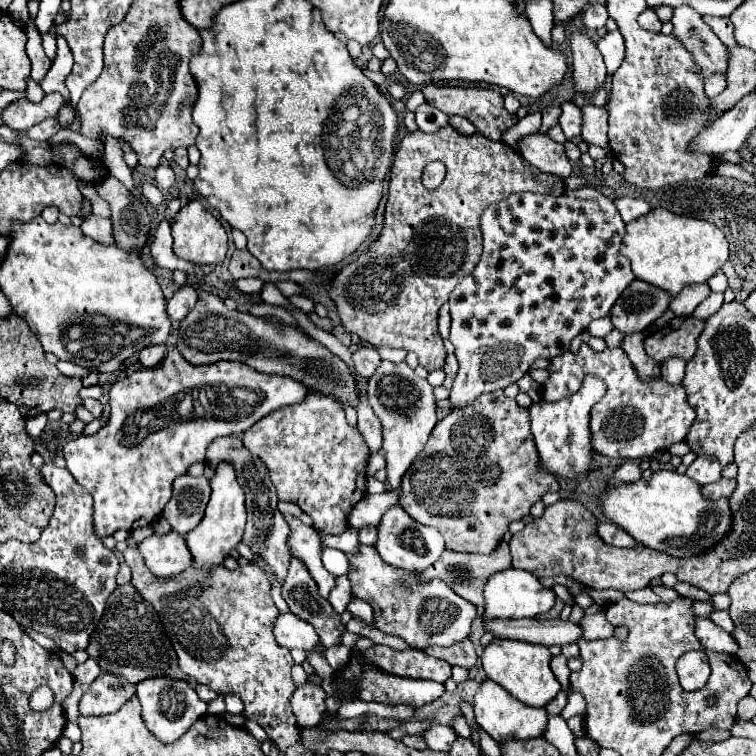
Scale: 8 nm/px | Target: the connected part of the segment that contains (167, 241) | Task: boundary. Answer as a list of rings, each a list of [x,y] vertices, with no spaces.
[[[160,221],[156,231],[154,231],[154,239],[150,243],[150,253],[154,257],[154,261],[160,265],[160,267],[166,267],[166,269],[180,269],[180,271],[194,271],[196,275],[200,275],[200,279],[204,281],[204,273],[200,271],[198,265],[192,265],[180,257],[174,255],[172,251],[172,235],[170,235],[170,223],[168,221]]]

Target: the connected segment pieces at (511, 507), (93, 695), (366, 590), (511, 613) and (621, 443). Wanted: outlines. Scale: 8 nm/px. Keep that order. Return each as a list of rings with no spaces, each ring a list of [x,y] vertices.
[[[492,391],[460,409],[456,407],[438,421],[426,447],[404,475],[398,505],[420,525],[436,527],[446,541],[446,549],[486,555],[498,547],[512,521],[530,515],[530,507],[540,501],[544,493],[558,489],[556,477],[538,469],[528,409],[520,407],[514,399],[508,399],[504,391]]]
[[[102,673],[82,695],[80,715],[86,717],[104,717],[116,713],[130,697],[136,695],[136,685],[128,679]]]
[[[360,545],[358,555],[348,555],[354,571],[348,573],[352,593],[358,599],[368,601],[374,607],[376,627],[384,633],[402,637],[414,649],[426,649],[430,645],[450,647],[470,635],[472,621],[476,619],[476,607],[456,595],[444,581],[430,581],[428,585],[416,585],[416,577],[410,571],[392,569],[384,565],[374,547]]]
[[[504,569],[488,577],[484,585],[484,613],[480,615],[482,621],[492,619],[522,619],[522,617],[536,617],[540,613],[546,613],[556,601],[556,595],[552,589],[546,589],[540,585],[540,581],[524,571],[524,569]]]
[[[582,343],[578,353],[564,353],[552,359],[550,379],[544,383],[544,399],[558,401],[580,389],[586,375],[596,375],[606,383],[606,395],[592,407],[592,441],[594,449],[606,457],[624,459],[648,459],[654,453],[670,449],[674,443],[686,439],[690,425],[694,423],[694,409],[688,405],[684,385],[672,385],[664,377],[640,379],[634,365],[622,349],[594,351]]]

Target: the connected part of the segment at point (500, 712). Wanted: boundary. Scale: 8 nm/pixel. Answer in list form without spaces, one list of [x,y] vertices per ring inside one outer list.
[[[482,681],[476,697],[474,697],[474,715],[478,725],[496,741],[506,743],[512,739],[532,739],[542,737],[546,725],[548,725],[548,713],[544,709],[532,709],[526,705],[520,705],[514,697],[508,697],[500,685],[492,685],[492,681]]]

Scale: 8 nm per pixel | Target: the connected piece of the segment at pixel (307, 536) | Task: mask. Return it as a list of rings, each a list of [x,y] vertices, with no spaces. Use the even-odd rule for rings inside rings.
[[[284,515],[284,519],[288,521],[290,525],[290,537],[288,537],[288,545],[292,549],[292,553],[296,557],[300,557],[304,561],[304,565],[308,565],[308,571],[312,573],[314,581],[318,583],[318,589],[320,589],[320,595],[322,597],[328,597],[328,593],[332,591],[332,587],[336,585],[336,575],[328,573],[322,565],[322,541],[320,541],[320,535],[308,527],[308,525],[302,525],[294,515]]]

